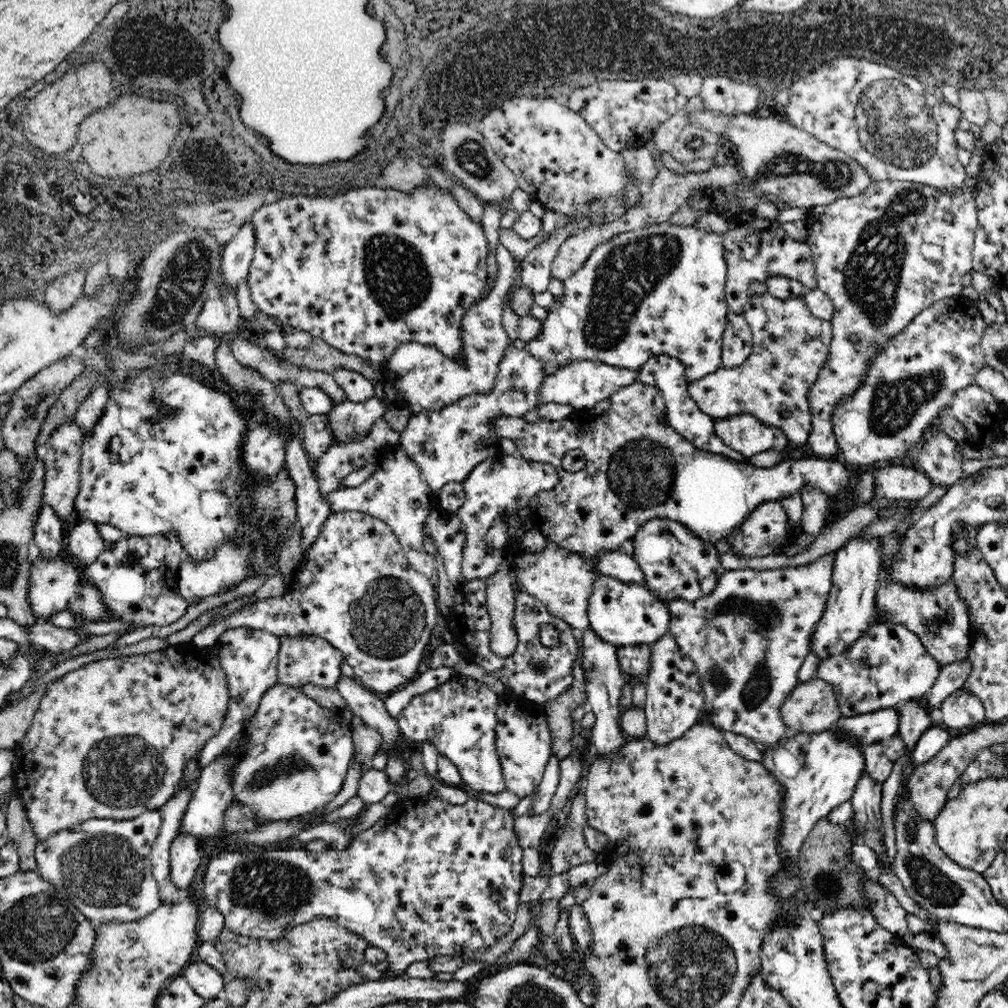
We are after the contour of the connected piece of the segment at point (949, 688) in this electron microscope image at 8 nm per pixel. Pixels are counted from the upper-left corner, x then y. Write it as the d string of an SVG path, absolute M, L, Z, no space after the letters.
M966 658L958 664L946 664L940 670L940 680L932 686L928 698L926 698L926 710L932 714L936 710L940 710L942 702L956 694L960 688L966 686L968 678L972 676L972 660Z

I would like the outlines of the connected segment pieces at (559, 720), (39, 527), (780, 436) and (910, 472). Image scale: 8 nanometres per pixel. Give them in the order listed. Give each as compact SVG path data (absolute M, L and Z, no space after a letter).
M572 686L566 694L558 696L556 700L548 700L544 704L548 726L554 740L554 756L558 756L558 760L568 758L574 750L572 738L574 738L576 726L572 720L572 712L578 704L584 704L584 702L586 702L586 694L582 686Z
M44 504L42 514L38 516L34 526L34 544L42 550L46 558L56 558L60 556L60 550L66 548L68 540L62 526L64 524L60 516L56 516L56 512L48 504Z
M742 414L730 420L716 420L714 428L720 440L724 440L728 448L744 454L744 458L752 458L754 454L770 448L784 448L788 440L788 436L780 428L774 430L776 426L758 422L754 414Z
M886 464L876 468L874 474L874 500L894 498L906 502L920 502L932 492L934 482L916 468Z

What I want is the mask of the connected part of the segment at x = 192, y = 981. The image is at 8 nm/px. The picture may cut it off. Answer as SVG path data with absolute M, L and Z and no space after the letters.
M200 960L190 962L182 976L184 976L184 978L188 980L188 984L198 992L198 996L202 996L202 998L208 1000L208 1002L216 1000L216 998L218 998L218 992L220 992L222 988L226 988L224 976L222 976L216 968L212 968L212 966L206 964L206 962L200 962Z

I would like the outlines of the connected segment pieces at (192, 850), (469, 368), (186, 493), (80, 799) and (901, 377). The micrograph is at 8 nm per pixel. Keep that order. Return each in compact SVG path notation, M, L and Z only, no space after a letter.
M180 834L172 842L170 880L174 882L174 886L178 890L182 890L182 894L186 894L186 890L192 886L192 882L196 878L196 872L198 872L198 868L202 864L198 848L200 848L200 844L190 834Z
M502 244L496 246L496 258L498 258L498 268L496 268L494 280L490 280L490 288L486 290L480 304L472 306L462 318L464 364L446 358L434 346L424 346L416 342L402 344L402 348L398 348L386 364L384 382L390 384L398 394L394 402L390 400L390 406L394 404L400 408L408 408L412 416L418 416L420 412L442 410L446 406L452 406L468 394L488 394L492 390L498 364L504 356L504 350L512 342L506 334L502 320L504 320L508 290L514 286L516 270L518 270L518 262L506 248L502 248Z
M174 374L170 378L160 378L160 380L150 380L146 376L138 376L138 378L130 378L130 384L126 386L124 392L120 392L120 388L124 388L124 384L110 388L110 404L106 404L100 420L96 422L92 432L86 434L86 438L82 442L80 492L74 500L74 508L80 516L80 520L94 522L94 524L116 526L124 532L124 536L160 536L160 534L166 536L174 530L180 544L184 546L184 554L188 554L190 560L208 560L208 558L212 558L214 552L220 548L218 542L224 536L234 534L238 530L238 524L236 524L236 518L234 518L234 514L236 514L234 482L240 476L240 472L236 468L236 462L238 462L238 448L240 448L240 444L244 440L244 434L246 434L246 424L244 424L242 414L230 402L230 398L224 396L220 390L204 386L204 384L200 384L194 378L184 376L184 374Z
M194 642L174 644L174 646L168 646L166 650L150 652L146 656L122 656L122 658L114 658L114 660L110 658L110 660L92 662L76 672L66 674L62 680L48 684L48 692L40 700L34 720L32 720L26 736L22 738L22 742L16 748L16 766L14 766L14 774L12 774L16 796L20 796L24 808L26 808L26 816L32 824L34 838L38 842L42 842L42 840L50 838L52 834L74 828L86 820L108 820L108 818L134 820L138 816L142 816L144 812L160 810L174 796L174 790L178 788L182 774L190 766L190 760L194 760L202 752L206 742L220 732L228 706L230 706L230 686L228 686L224 666L220 664L220 660L212 658L208 648L200 648Z
M950 296L934 302L926 310L918 312L914 320L906 326L906 332L874 360L874 368L870 368L870 376L866 376L866 384L862 384L856 392L842 398L836 404L834 414L834 434L838 436L840 454L844 454L846 462L852 468L866 468L878 460L886 458L902 458L910 446L914 446L924 430L934 424L934 418L940 416L940 410L950 410L954 394L966 386L976 384L976 374L988 366L982 350L982 334L988 328L986 320L978 314L976 302L966 296Z

